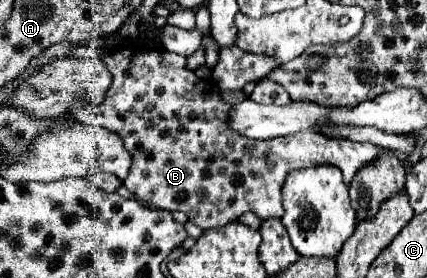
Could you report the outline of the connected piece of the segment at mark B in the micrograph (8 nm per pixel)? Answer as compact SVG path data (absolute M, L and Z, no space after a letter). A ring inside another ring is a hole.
M107 51L103 57L105 67L111 71L113 83L105 93L101 105L95 107L95 115L83 115L85 103L81 99L71 101L73 117L81 123L101 125L109 131L119 133L125 143L125 149L131 153L133 163L123 185L137 195L139 201L149 207L167 209L167 211L183 211L189 221L201 229L213 229L231 219L237 219L245 211L253 211L261 219L281 217L281 187L287 171L331 163L343 171L343 181L349 185L355 171L365 163L379 157L381 149L371 143L355 143L349 139L327 137L319 131L299 131L287 137L275 139L251 139L239 135L229 127L229 111L231 105L223 101L219 87L211 79L199 79L191 69L187 69L187 59L175 55L171 51Z

